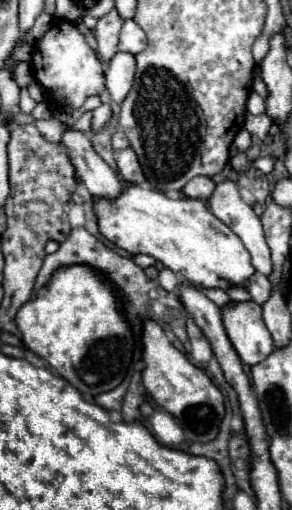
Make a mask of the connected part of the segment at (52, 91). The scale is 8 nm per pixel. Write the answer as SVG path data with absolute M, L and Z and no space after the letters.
M63 21L55 23L39 41L33 53L33 71L35 79L45 87L47 101L51 107L69 107L79 109L89 95L99 95L105 87L103 81L103 65L95 57L93 49L79 33L75 23Z

